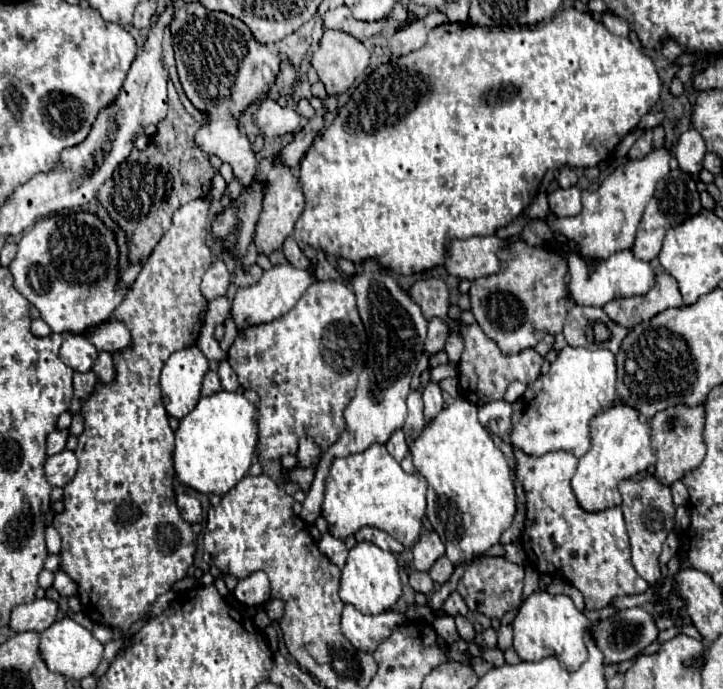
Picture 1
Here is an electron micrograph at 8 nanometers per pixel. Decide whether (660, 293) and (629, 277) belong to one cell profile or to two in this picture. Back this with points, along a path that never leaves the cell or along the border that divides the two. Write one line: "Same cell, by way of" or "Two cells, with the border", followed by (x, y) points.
Two cells, with the border (603, 307), (607, 302), (615, 298), (647, 294), (653, 288), (654, 283), (657, 283), (656, 274)

